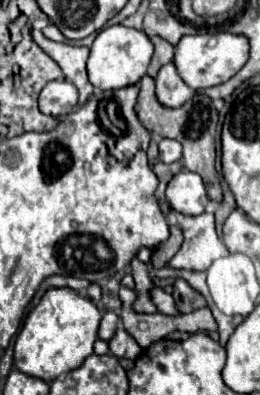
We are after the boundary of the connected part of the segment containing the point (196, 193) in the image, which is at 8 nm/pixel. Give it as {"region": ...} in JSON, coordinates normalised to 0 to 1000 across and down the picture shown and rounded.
{"region":[[[692,430],[654,456],[638,476],[638,501],[677,537],[723,542],[723,547],[777,542],[800,516],[800,496],[792,496],[777,451],[723,430]]]}

